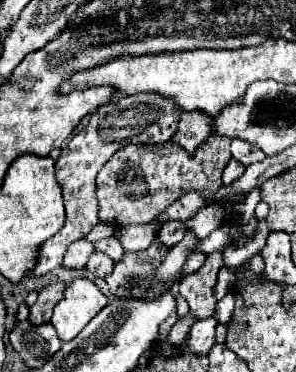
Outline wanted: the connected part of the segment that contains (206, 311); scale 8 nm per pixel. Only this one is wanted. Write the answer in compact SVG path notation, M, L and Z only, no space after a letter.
M218 249L208 255L204 265L196 273L186 275L180 283L180 295L188 301L190 313L196 319L206 319L206 317L212 317L214 313L214 307L216 307L214 285L216 285L216 273L220 267L222 267L222 255Z

